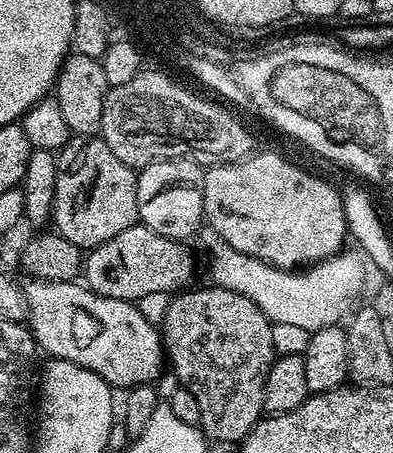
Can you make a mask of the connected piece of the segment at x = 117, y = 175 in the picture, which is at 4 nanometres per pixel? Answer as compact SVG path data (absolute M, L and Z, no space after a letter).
M74 136L66 143L63 150L57 151L58 167L56 168L56 190L52 204L52 226L64 240L72 240L72 244L89 252L94 247L112 240L112 236L120 236L124 228L138 222L136 208L136 184L138 175L128 164L116 160L116 152L108 148L108 144L100 136Z

